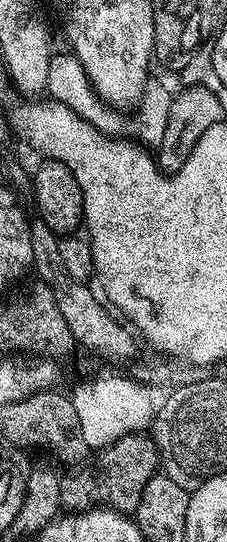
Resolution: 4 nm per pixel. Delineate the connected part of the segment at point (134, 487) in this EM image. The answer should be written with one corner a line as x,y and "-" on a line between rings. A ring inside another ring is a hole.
148,433
127,435
117,443
103,448
99,455
100,460
89,471
80,471
77,475
65,474
61,478
61,504
76,513
97,505
107,505
111,510
131,516
138,509
138,501
142,501
142,489
146,489
146,481
150,481
150,477
157,474
160,467
156,442

